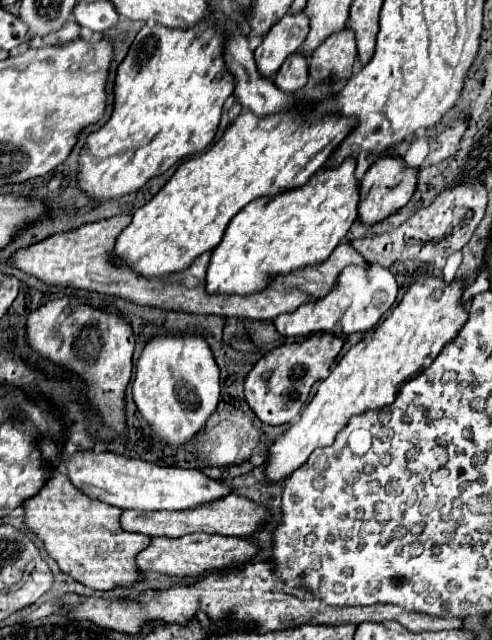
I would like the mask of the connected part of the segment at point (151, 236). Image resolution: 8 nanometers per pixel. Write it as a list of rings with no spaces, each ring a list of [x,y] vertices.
[[[243,110],[213,148],[209,148],[199,158],[185,160],[169,178],[169,182],[133,214],[131,224],[117,238],[115,256],[125,266],[131,266],[137,276],[145,278],[159,278],[187,270],[193,264],[193,258],[213,250],[221,242],[221,236],[231,218],[249,202],[303,186],[321,166],[325,166],[331,152],[351,132],[353,126],[355,120],[345,116],[275,114],[273,118],[257,118],[255,114],[249,114],[249,110]]]

